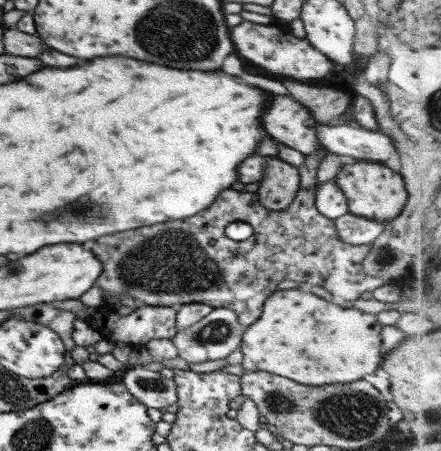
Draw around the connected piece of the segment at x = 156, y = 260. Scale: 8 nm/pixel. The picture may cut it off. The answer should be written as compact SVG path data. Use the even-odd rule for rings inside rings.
M315 187L309 188L309 190L299 189L297 190L297 194L295 194L295 198L293 198L293 202L291 202L287 208L279 210L278 212L269 212L259 204L256 193L236 192L235 190L229 189L225 192L219 192L219 196L215 196L215 200L212 202L211 206L194 215L188 216L185 219L168 221L167 223L159 223L153 226L141 227L125 232L117 232L117 234L107 236L99 236L99 240L95 240L93 246L90 248L91 252L94 252L95 256L99 258L99 262L101 262L103 268L101 276L99 276L99 280L97 280L97 284L95 285L99 286L101 290L105 290L104 292L107 294L111 294L111 296L121 298L122 296L127 295L129 298L133 298L133 300L140 302L145 306L173 307L181 306L183 304L200 303L211 308L229 308L229 310L233 310L238 321L245 326L249 326L259 318L263 303L265 303L265 300L275 292L275 286L277 286L278 282L281 282L281 280L309 282L309 284L313 284L313 286L321 286L321 288L327 290L329 294L343 298L343 301L355 300L355 298L360 298L359 296L361 296L363 292L369 292L375 290L375 288L379 288L379 286L383 286L385 283L383 279L366 275L362 271L361 261L366 257L366 254L369 254L370 245L349 246L349 244L339 241L335 234L335 228L333 228L333 221L325 218L315 209L314 197ZM233 221L247 223L251 229L253 229L253 234L248 241L234 242L233 240L229 240L227 236L224 236L225 227Z

